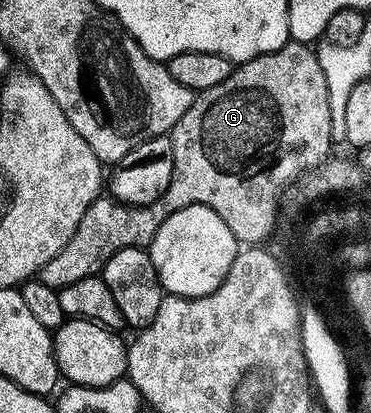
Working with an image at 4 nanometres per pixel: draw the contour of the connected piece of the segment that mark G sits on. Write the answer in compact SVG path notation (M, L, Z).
M289 40L276 52L241 62L223 82L195 96L192 107L180 115L180 123L176 123L168 136L172 143L172 183L168 183L168 191L164 191L156 203L147 205L125 205L109 195L99 195L88 211L84 211L84 219L80 219L80 227L76 227L72 239L68 239L62 250L44 263L40 279L48 287L59 290L68 287L68 283L99 276L116 251L124 247L146 249L154 242L156 231L160 231L168 215L193 205L216 211L240 243L258 247L269 241L275 232L274 224L280 221L282 194L303 175L322 165L332 153L328 85L315 50L307 42Z

